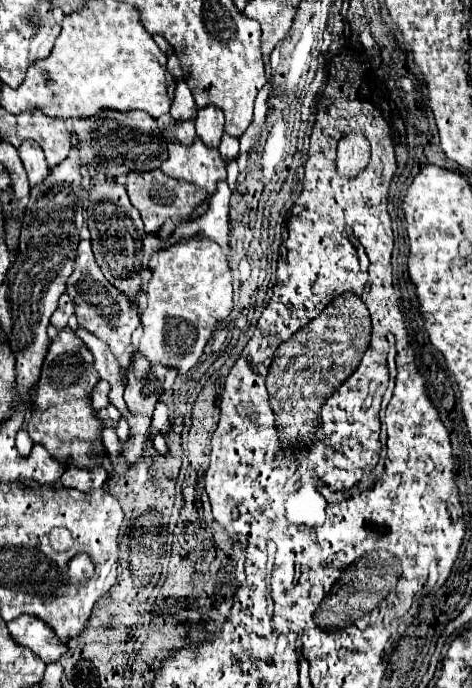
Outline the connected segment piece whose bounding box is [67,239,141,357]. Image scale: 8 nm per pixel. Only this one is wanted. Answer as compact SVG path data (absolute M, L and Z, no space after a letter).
M81 241L77 249L77 259L75 259L75 271L69 277L67 283L67 293L75 303L75 317L81 327L91 331L95 337L105 341L115 357L121 357L127 353L131 345L131 335L139 327L139 307L129 299L127 293L119 291L115 285L111 285L105 275L101 273L95 255L91 251L91 241Z

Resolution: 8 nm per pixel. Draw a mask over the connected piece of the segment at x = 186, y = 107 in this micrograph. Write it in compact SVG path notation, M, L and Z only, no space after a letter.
M177 81L175 97L173 97L173 105L171 105L169 113L173 115L173 119L193 119L197 115L193 95L185 81Z

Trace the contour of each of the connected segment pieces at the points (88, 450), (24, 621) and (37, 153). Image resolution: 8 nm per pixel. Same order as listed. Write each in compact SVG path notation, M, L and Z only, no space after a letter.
M71 327L61 329L43 361L41 377L33 395L37 405L31 405L31 417L27 419L25 429L33 443L43 445L63 467L95 469L109 459L101 441L103 417L99 417L99 411L91 405L91 391L97 381L99 375L93 371L91 351L81 343Z
M19 615L7 623L7 629L15 643L31 649L45 663L59 661L59 657L67 653L67 643L59 641L57 635L53 635L53 629L33 615Z
M27 139L25 143L21 143L19 147L19 157L27 169L27 175L29 175L29 183L31 185L39 185L45 181L45 177L49 175L49 167L47 167L47 161L45 161L45 155L43 155L43 149Z

